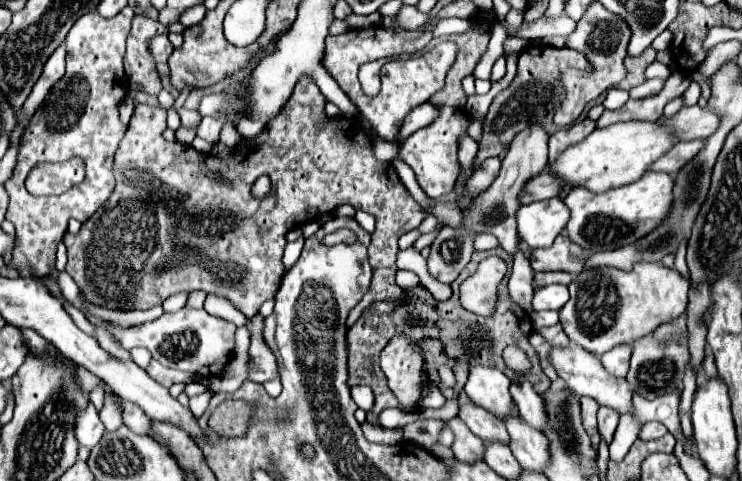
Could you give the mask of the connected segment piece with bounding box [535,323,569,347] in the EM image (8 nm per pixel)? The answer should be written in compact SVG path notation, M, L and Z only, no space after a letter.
M557 323L557 325L553 325L553 327L545 327L545 329L537 329L535 331L543 335L553 347L567 347L567 345L569 345L569 337L565 335L561 323Z

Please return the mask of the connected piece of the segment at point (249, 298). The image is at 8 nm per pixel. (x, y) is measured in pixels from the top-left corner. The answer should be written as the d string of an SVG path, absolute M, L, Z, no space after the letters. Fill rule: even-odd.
M301 79L295 89L293 89L293 95L289 97L287 105L283 107L283 111L279 113L277 119L273 119L269 123L269 127L265 127L255 139L243 139L237 147L235 147L235 153L227 159L227 161L219 161L211 155L205 155L205 153L197 153L191 145L183 145L183 143L169 143L163 139L163 131L167 129L167 110L153 109L153 107L147 107L147 105L135 105L135 111L131 115L131 121L129 121L129 127L127 127L127 133L125 137L121 139L117 151L115 151L115 157L113 157L113 173L115 173L115 189L111 193L111 197L105 201L105 205L101 205L97 209L97 213L87 219L83 225L81 225L81 231L77 235L71 235L71 233L65 233L63 237L63 243L67 247L67 267L65 271L75 279L77 287L81 289L81 293L87 297L87 301L95 303L95 305L101 305L101 307L107 307L107 309L121 309L121 311L129 311L129 309L149 309L153 305L159 305L163 303L169 295L173 293L179 293L179 291L197 291L197 289L203 289L207 293L215 293L215 295L223 295L227 299L231 299L231 303L245 315L245 317L251 317L255 313L259 313L259 307L263 305L263 301L267 299L273 299L277 289L279 289L279 283L281 283L281 277L283 277L283 265L281 265L281 257L283 257L283 249L287 245L287 231L289 229L295 229L295 227L301 227L305 225L307 221L315 221L317 217L321 215L327 215L329 211L335 211L337 207L349 203L353 205L355 209L361 209L361 211L367 211L375 217L377 221L377 227L375 227L375 233L371 235L371 243L367 248L369 263L373 267L373 279L371 279L371 287L369 291L365 293L365 297L351 309L349 313L349 319L347 319L347 327L351 327L359 317L361 313L375 301L399 301L405 297L403 289L395 283L395 271L397 271L397 265L395 265L395 259L397 259L397 241L403 233L419 227L419 223L425 219L421 207L417 205L417 201L409 195L409 191L405 189L405 185L399 181L399 175L395 173L393 165L391 163L381 163L375 159L373 155L373 143L371 139L367 137L367 133L361 129L359 121L353 119L353 117L327 117L323 119L323 105L325 105L325 97L321 95L321 91L317 89L317 85L311 81L311 79ZM261 175L269 175L271 177L271 191L267 197L263 199L253 199L251 195L251 185L255 183L257 177Z

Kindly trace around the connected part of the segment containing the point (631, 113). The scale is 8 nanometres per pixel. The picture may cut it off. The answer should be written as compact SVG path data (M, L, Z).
M629 99L621 109L617 111L603 111L603 115L597 119L597 129L609 127L619 121L631 121L631 119L645 119L645 121L657 121L663 113L667 101L661 99Z

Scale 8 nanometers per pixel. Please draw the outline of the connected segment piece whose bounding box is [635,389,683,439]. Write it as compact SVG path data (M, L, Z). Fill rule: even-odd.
M677 389L677 393L663 395L655 401L647 401L647 399L643 399L635 393L635 413L639 413L639 421L643 421L643 425L647 421L659 421L669 429L669 433L683 439L681 423L679 423L679 417L677 417L679 393L681 393L681 389Z

